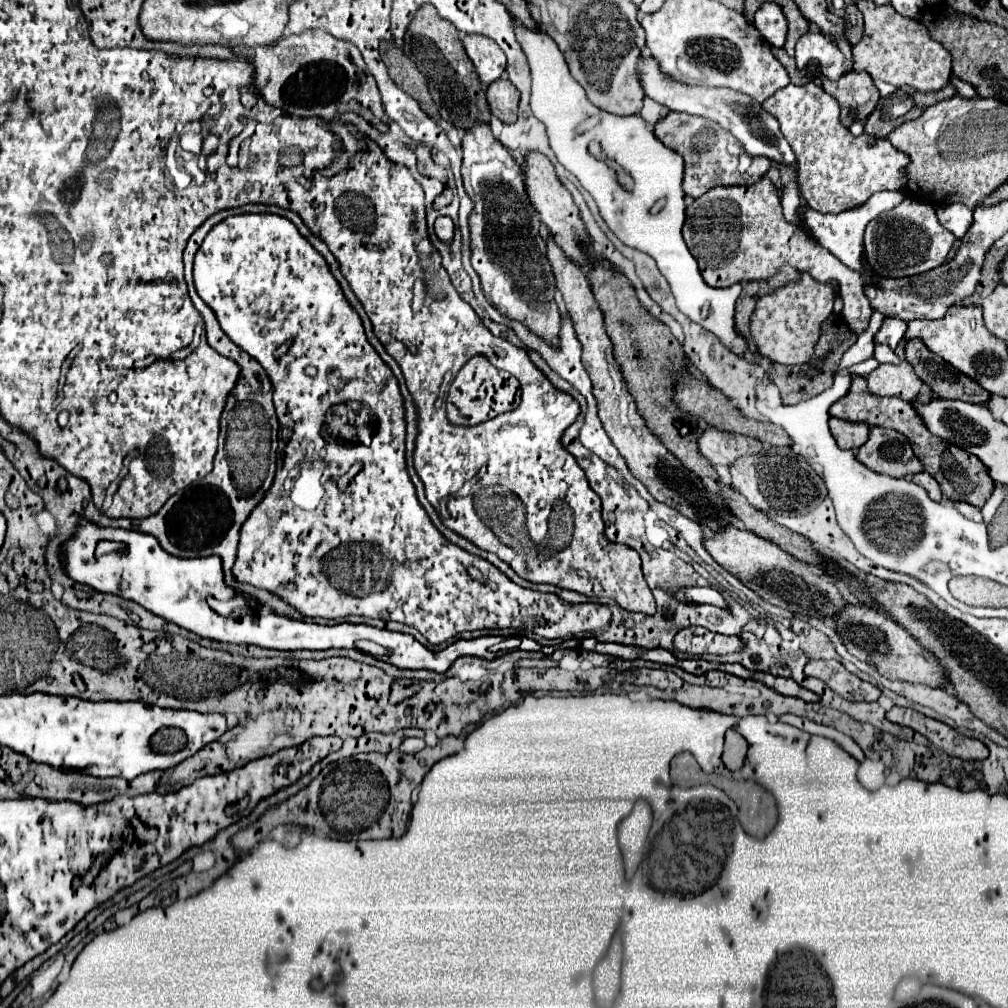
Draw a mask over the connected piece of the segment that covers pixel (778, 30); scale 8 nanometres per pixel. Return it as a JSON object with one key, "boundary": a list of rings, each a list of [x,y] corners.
{"boundary":[[[764,2],[758,12],[756,28],[772,46],[784,46],[788,34],[788,20],[776,2]]]}

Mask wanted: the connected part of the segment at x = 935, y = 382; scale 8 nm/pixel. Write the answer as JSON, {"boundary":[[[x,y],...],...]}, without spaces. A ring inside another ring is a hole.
{"boundary":[[[912,338],[906,342],[906,360],[912,364],[916,376],[926,382],[936,396],[964,400],[974,404],[984,404],[990,394],[980,388],[968,376],[956,372],[944,358],[930,352],[928,346],[920,338]]]}

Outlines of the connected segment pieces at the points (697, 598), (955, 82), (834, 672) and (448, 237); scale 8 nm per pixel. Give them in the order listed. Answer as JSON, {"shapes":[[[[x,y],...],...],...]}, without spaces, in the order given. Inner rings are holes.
{"shapes":[[[[698,586],[696,588],[684,588],[678,592],[678,598],[680,600],[692,600],[698,604],[714,604],[714,606],[726,608],[720,592],[714,588],[698,588]]],[[[952,76],[950,84],[956,88],[956,96],[960,96],[960,98],[976,98],[978,96],[976,88],[970,82],[966,82],[966,80],[958,78],[958,76]]],[[[830,660],[830,684],[828,686],[842,698],[854,700],[854,702],[872,702],[880,698],[880,690],[876,686],[850,674],[838,660]]],[[[438,218],[436,220],[436,224],[434,224],[434,232],[436,232],[436,236],[438,236],[438,240],[442,242],[442,244],[446,244],[446,246],[450,246],[452,244],[452,240],[454,240],[454,222],[450,220],[450,218]]]]}

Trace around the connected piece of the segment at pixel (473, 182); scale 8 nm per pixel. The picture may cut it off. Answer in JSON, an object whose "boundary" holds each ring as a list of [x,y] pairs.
{"boundary":[[[476,122],[464,132],[462,154],[462,180],[474,202],[470,216],[472,266],[480,276],[486,300],[504,316],[536,330],[536,334],[556,338],[560,314],[554,302],[554,274],[546,258],[546,242],[540,236],[540,216],[524,190],[522,168],[494,138],[486,122]]]}

